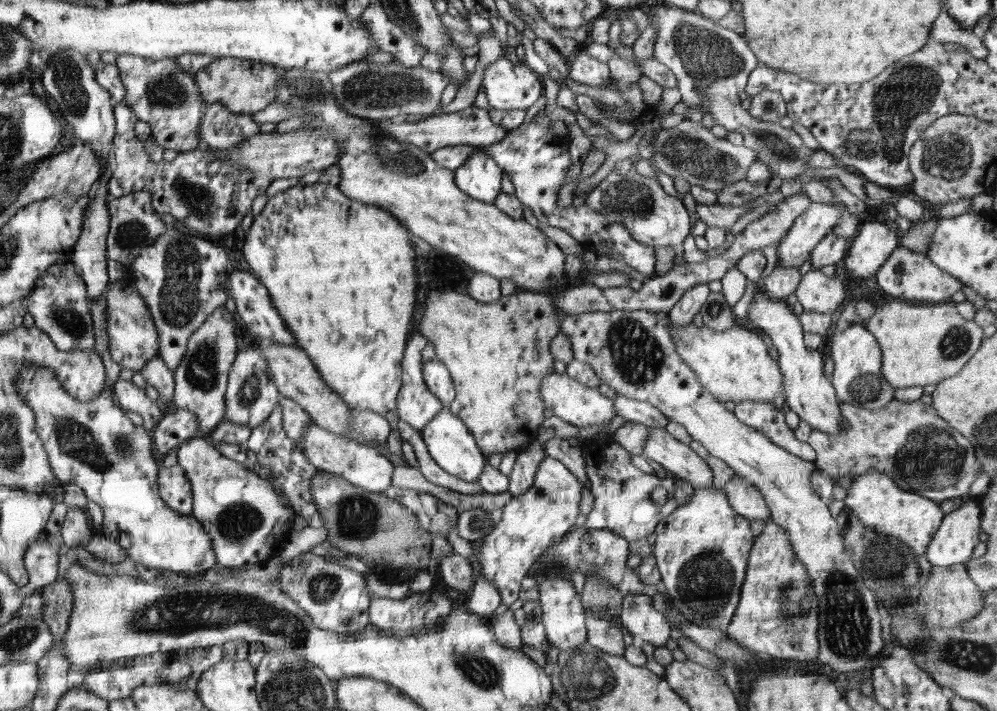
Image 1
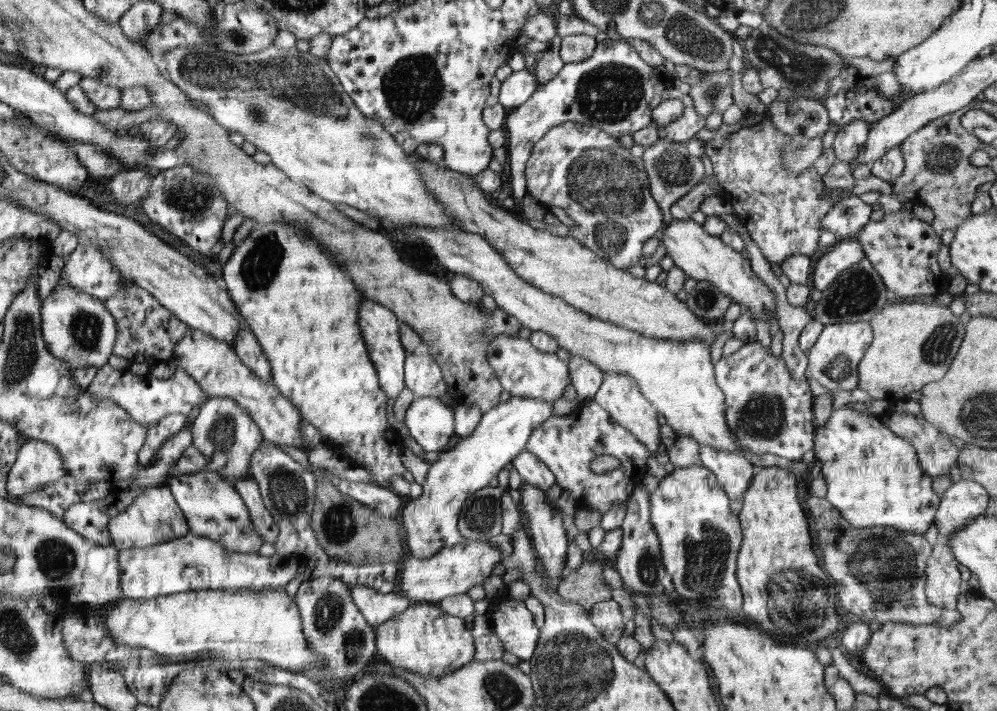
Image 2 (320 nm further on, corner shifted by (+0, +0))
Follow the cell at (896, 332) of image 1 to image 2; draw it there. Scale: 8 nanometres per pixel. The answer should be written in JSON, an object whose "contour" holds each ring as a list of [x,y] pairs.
{"contour":[[[920,299],[884,306],[869,323],[873,341],[858,364],[857,388],[866,390],[874,399],[887,399],[891,395],[907,397],[925,384],[942,379],[965,335],[965,323],[950,308],[922,303]]]}

